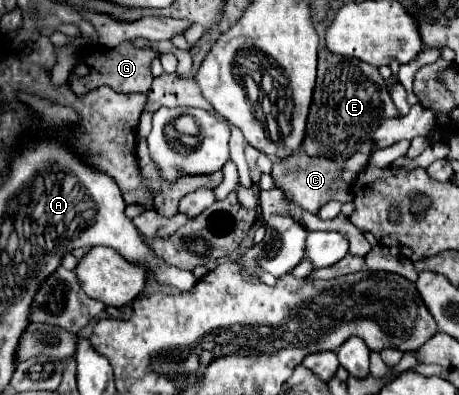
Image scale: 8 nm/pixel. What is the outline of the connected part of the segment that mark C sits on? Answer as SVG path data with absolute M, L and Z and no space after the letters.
M305 152L293 154L289 158L275 160L271 176L279 188L283 188L293 196L293 202L297 206L309 210L311 214L317 214L321 206L325 206L325 202L329 200L341 200L341 202L353 200L353 192L345 188L345 182L341 180L341 168L333 160L313 160L313 156L305 156Z

